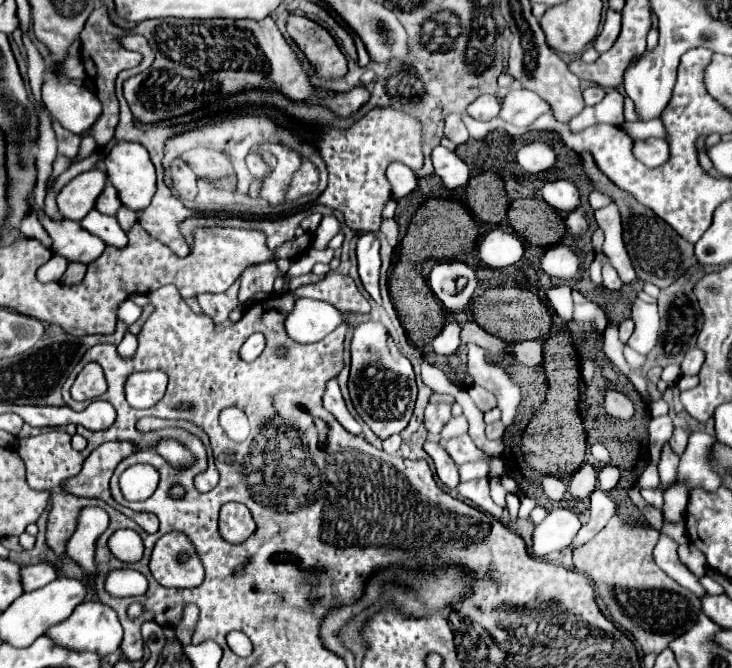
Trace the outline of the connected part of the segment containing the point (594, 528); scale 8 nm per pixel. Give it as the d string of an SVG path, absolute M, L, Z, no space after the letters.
M594 489L590 495L590 521L586 525L580 527L580 533L576 535L576 541L568 547L568 551L574 551L578 547L582 547L584 543L588 543L600 529L604 529L604 525L610 521L610 517L616 513L616 505L612 503L612 499L600 491Z

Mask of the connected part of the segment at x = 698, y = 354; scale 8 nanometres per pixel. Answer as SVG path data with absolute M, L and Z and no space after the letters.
M694 347L686 353L686 357L682 361L682 373L684 375L698 375L702 363L704 363L704 353L698 347Z

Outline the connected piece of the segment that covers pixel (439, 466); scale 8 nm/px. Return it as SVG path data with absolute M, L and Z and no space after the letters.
M426 441L424 451L432 457L434 467L436 467L436 475L440 477L440 481L448 489L454 489L458 485L458 467L452 461L452 457L448 455L448 451L438 441Z

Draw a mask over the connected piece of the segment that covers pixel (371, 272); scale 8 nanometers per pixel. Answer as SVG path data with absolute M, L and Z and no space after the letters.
M364 233L356 241L356 259L358 259L358 273L362 279L364 289L370 293L370 297L380 303L380 291L378 291L378 271L380 271L380 241L374 233Z

